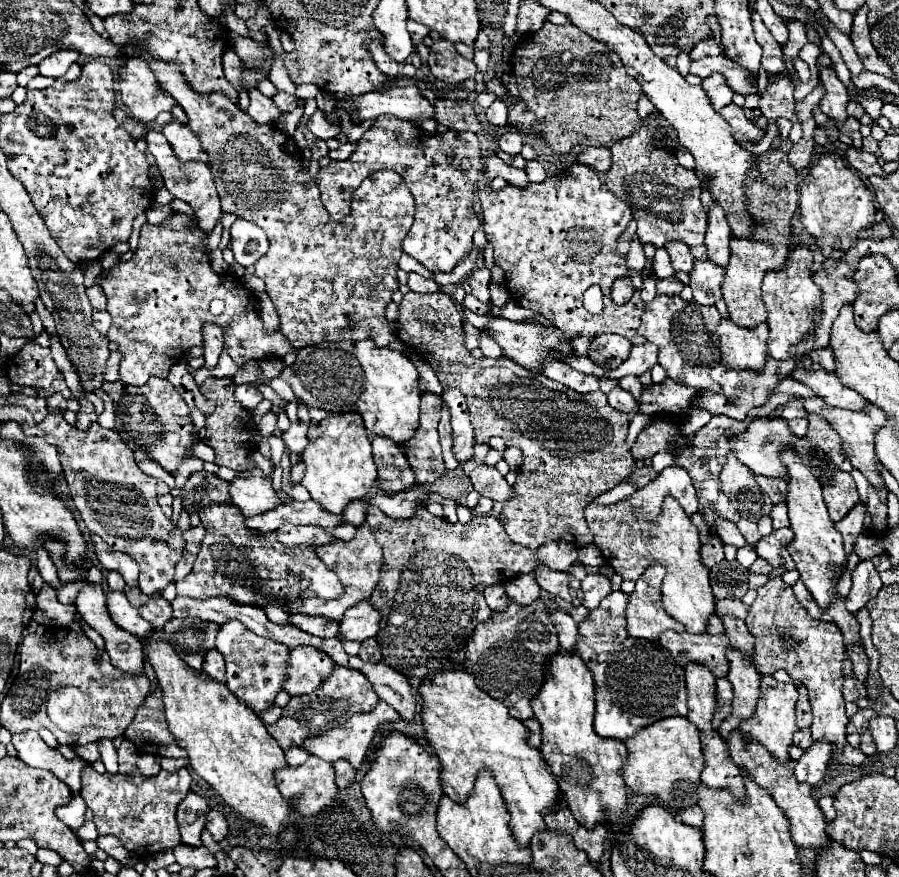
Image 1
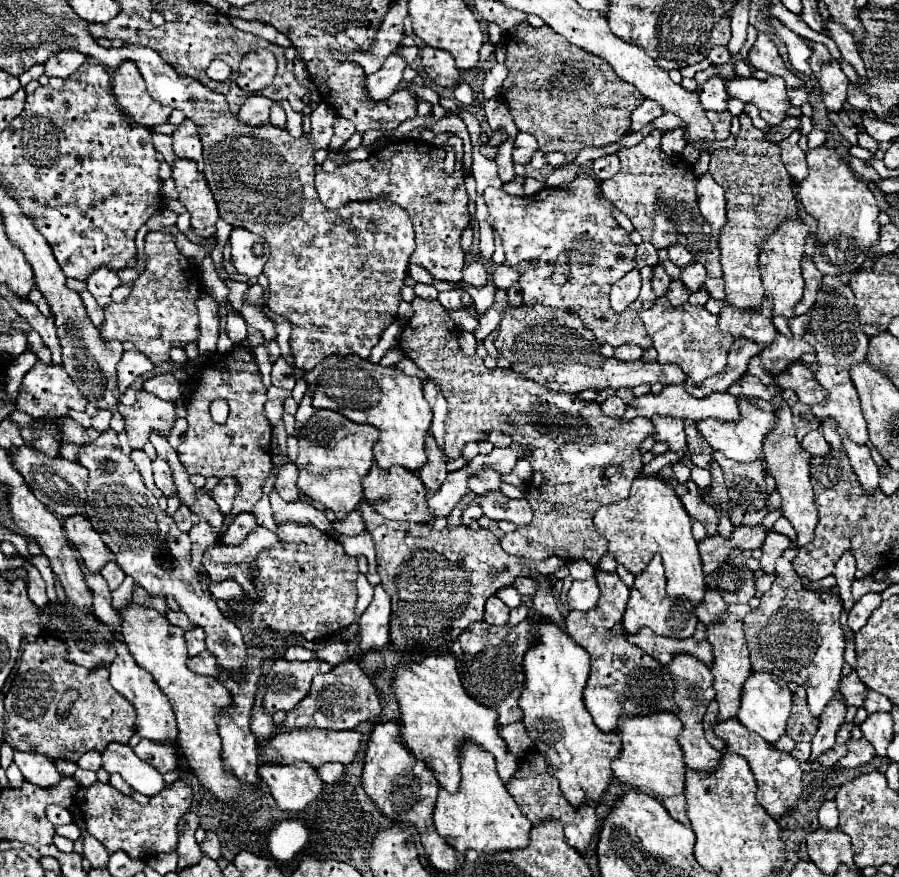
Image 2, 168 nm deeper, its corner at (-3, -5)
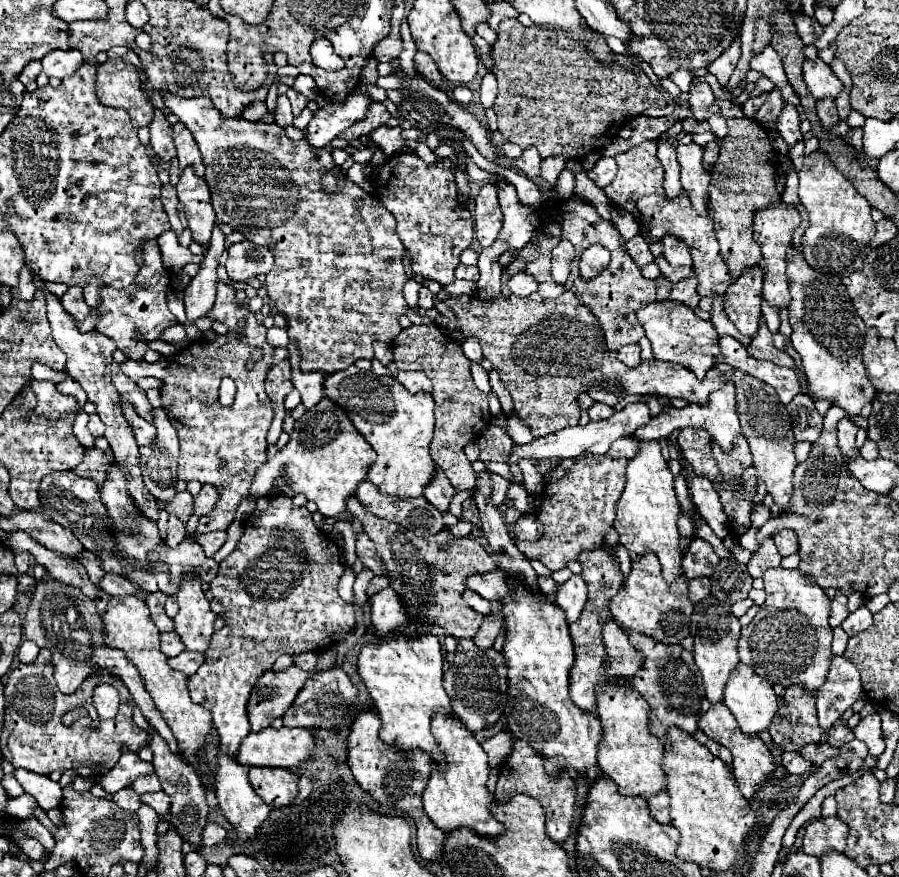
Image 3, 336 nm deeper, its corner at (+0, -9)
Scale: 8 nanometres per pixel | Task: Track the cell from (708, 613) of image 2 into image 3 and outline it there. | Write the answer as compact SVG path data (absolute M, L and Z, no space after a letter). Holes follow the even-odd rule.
M697 577L697 579L691 579L689 581L689 599L693 603L699 603L703 597L707 597L711 589L711 581L709 577Z

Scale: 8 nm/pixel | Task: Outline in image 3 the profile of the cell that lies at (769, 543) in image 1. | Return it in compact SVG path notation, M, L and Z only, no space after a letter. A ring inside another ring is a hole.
M767 539L761 543L761 549L757 549L757 553L753 553L753 557L747 563L747 571L751 577L763 577L763 573L771 567L779 567L781 563L781 555L773 543L773 539Z

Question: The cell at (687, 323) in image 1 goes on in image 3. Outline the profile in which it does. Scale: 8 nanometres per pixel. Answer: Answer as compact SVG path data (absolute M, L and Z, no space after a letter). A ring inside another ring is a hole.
M653 301L637 311L637 319L645 329L647 339L651 341L653 355L657 361L671 361L683 365L693 371L697 377L705 377L705 373L715 365L717 357L717 331L711 321L699 319L689 307L677 301Z

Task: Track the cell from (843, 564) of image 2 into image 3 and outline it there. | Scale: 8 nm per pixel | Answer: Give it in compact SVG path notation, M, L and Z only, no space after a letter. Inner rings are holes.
M837 593L835 599L831 601L831 611L829 611L829 625L831 625L831 629L839 627L841 621L847 619L847 615L849 615L849 611L847 611L847 597Z

